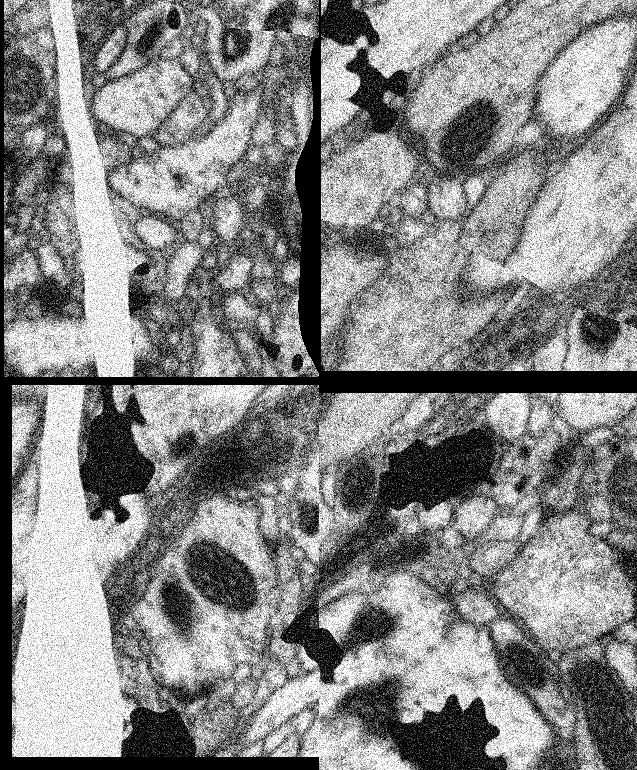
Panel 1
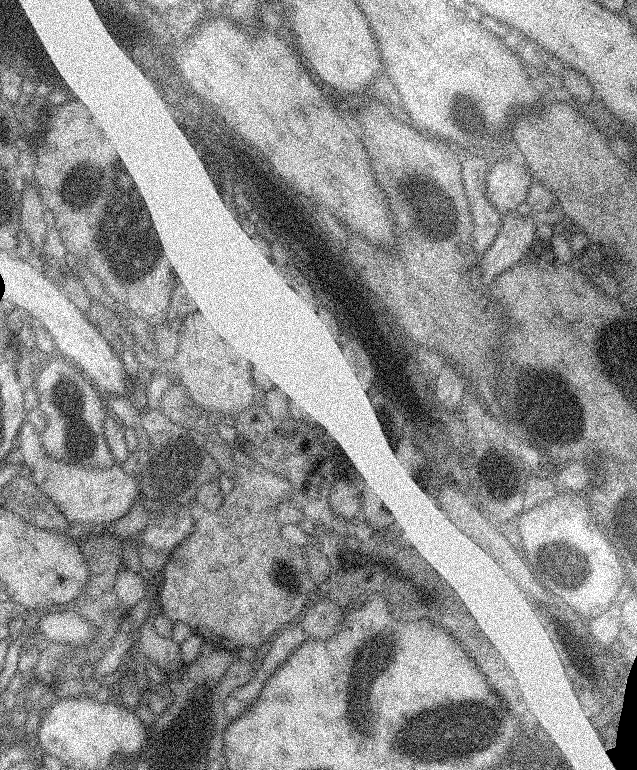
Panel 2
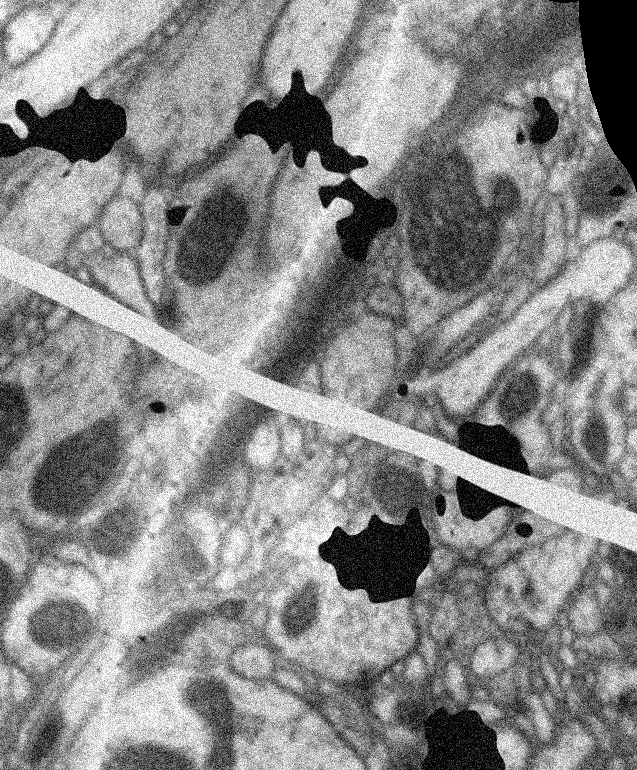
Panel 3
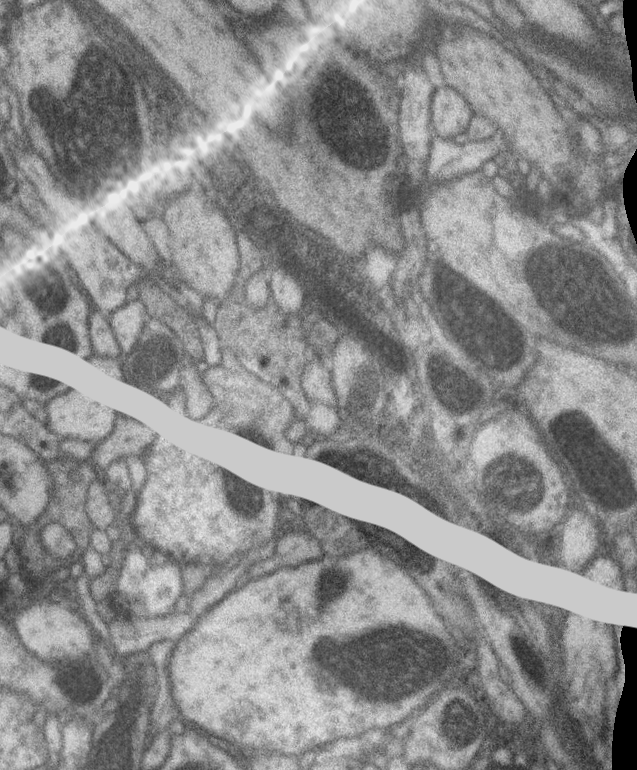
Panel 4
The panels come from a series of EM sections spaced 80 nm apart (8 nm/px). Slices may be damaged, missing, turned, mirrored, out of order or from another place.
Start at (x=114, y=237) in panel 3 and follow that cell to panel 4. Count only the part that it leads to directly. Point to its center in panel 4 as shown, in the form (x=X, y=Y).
(x=450, y=112)

